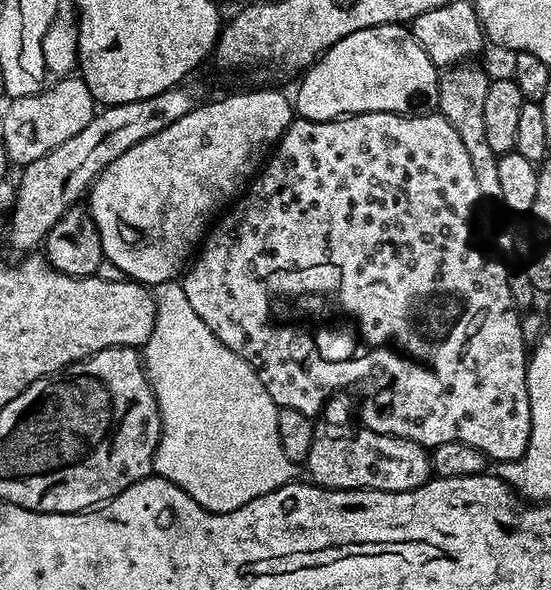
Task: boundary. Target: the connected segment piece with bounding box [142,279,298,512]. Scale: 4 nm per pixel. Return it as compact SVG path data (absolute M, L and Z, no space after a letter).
M179 279L167 280L155 285L154 295L156 297L156 317L150 338L142 346L142 359L144 370L148 373L148 381L152 384L152 392L156 395L156 405L160 411L160 441L152 459L155 475L174 482L182 490L186 490L186 494L190 494L194 498L194 502L198 502L211 512L238 510L238 506L246 506L246 502L254 502L254 498L258 498L262 494L270 494L270 490L278 490L283 484L293 483L295 476L292 475L298 472L297 465L290 463L286 454L282 454L282 446L278 442L280 408L272 401L270 394L266 394L266 386L262 386L258 374L247 362L238 358L238 354L234 354L234 350L222 346L222 342L218 342L218 338L214 338L210 326L206 326L206 322L202 322L202 318L198 318L198 314L194 314L190 302L186 302L186 290Z

